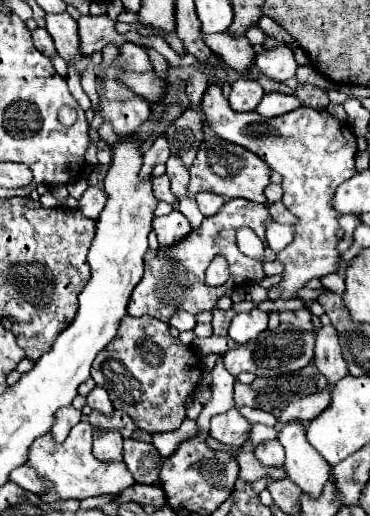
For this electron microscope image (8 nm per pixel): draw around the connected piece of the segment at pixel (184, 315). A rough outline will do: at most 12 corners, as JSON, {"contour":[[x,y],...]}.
{"contour":[[178,311],[170,325],[178,331],[192,331],[196,315]]}

